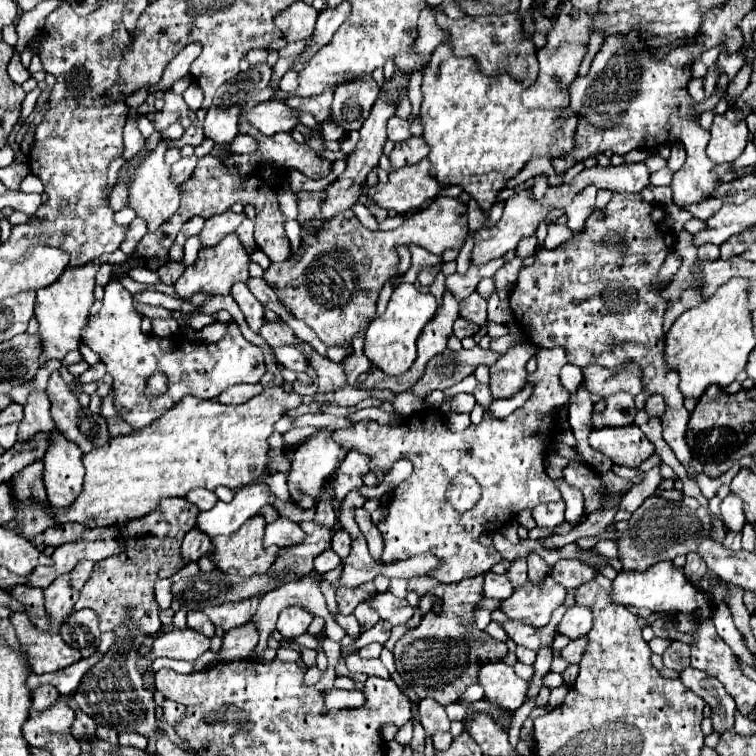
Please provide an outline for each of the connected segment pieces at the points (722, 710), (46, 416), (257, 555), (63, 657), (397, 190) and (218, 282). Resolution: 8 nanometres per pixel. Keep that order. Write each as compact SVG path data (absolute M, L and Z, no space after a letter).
M684 668L680 672L680 680L688 684L694 692L698 692L712 708L712 724L714 732L726 732L734 728L734 714L736 714L736 702L732 696L724 690L722 682L718 678L708 676L702 670L696 668Z
M22 380L20 386L28 386L30 394L24 404L24 420L20 422L18 442L32 438L38 432L52 432L54 420L50 416L50 400L48 394L34 388L34 380Z
M262 514L252 516L242 528L230 536L214 536L214 562L226 574L254 576L264 574L276 562L280 548L262 546L266 520Z
M14 612L10 616L10 622L16 630L16 636L18 636L22 650L30 658L30 668L34 674L56 672L56 670L66 668L82 658L78 652L74 652L74 648L70 648L60 638L60 634L38 630L28 620L26 612Z
M422 160L418 164L392 170L388 184L368 188L368 196L380 208L404 214L428 200L434 200L442 188L446 186L438 184L438 180L430 176L430 160Z
M232 232L232 234L224 236L216 246L208 246L198 252L196 262L192 266L188 266L184 270L184 274L176 280L176 284L174 284L176 294L178 294L178 298L188 298L194 292L230 294L230 288L234 282L248 282L250 280L248 266L250 266L250 254L246 252L238 234Z

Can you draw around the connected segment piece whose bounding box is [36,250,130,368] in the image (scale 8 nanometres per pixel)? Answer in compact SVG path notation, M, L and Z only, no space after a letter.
M120 250L114 254L100 256L98 260L88 262L82 268L66 268L66 272L50 284L50 288L42 288L36 292L36 318L40 322L38 336L42 338L42 354L40 354L40 368L44 368L50 360L62 360L68 350L78 350L82 338L82 330L88 324L90 306L94 304L94 276L98 272L98 266L102 262L116 262L114 258L122 258L122 264L126 264L130 258L124 256Z

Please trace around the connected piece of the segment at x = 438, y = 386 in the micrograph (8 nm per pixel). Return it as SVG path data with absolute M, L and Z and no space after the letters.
M474 346L470 350L452 352L446 350L442 356L434 356L430 364L426 366L426 372L418 384L414 384L412 392L418 398L426 398L432 390L446 390L454 384L458 384L462 378L470 376L478 364L494 364L498 360L498 354L492 350L482 350L480 346Z

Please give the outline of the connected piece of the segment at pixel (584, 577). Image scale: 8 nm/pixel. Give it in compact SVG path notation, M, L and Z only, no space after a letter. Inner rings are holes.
M560 560L554 564L554 578L560 584L566 584L566 588L578 588L584 582L592 580L596 574L600 574L594 566L588 566L580 560Z

